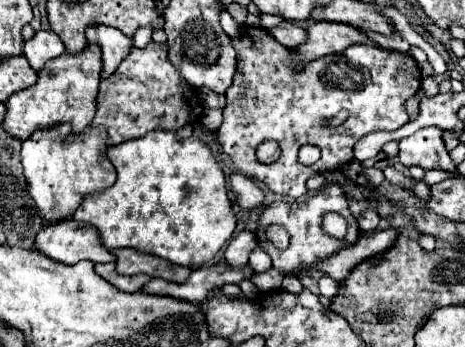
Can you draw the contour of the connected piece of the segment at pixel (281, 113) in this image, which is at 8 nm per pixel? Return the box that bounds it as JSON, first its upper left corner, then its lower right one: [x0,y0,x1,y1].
[217,28,421,198]

